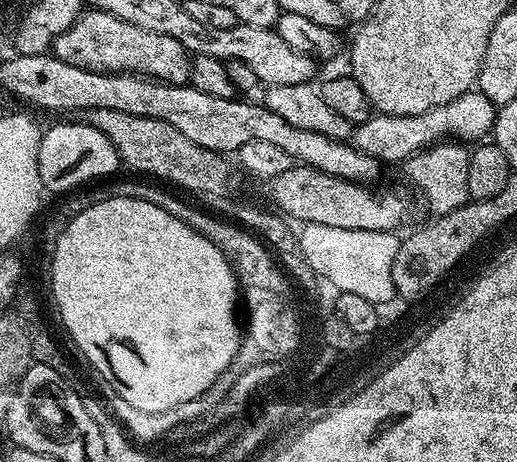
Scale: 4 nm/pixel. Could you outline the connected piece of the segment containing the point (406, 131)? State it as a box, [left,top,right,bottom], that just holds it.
[350,91,497,163]

